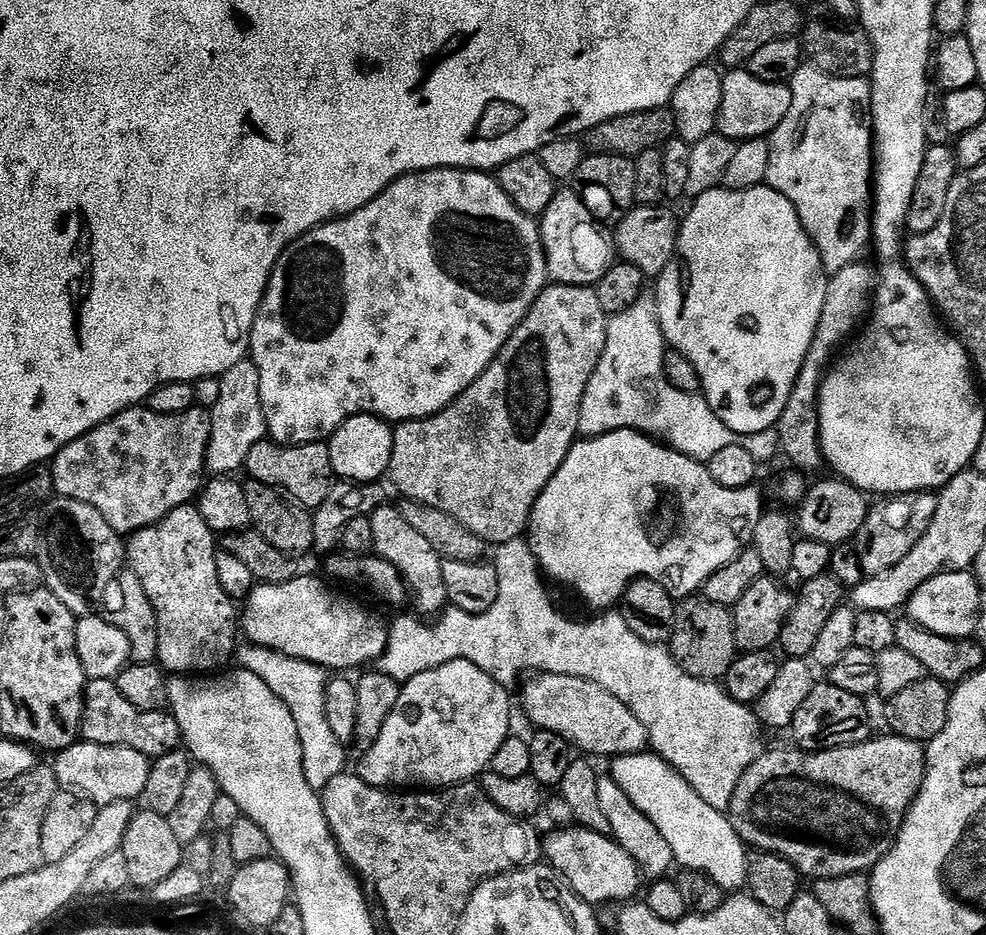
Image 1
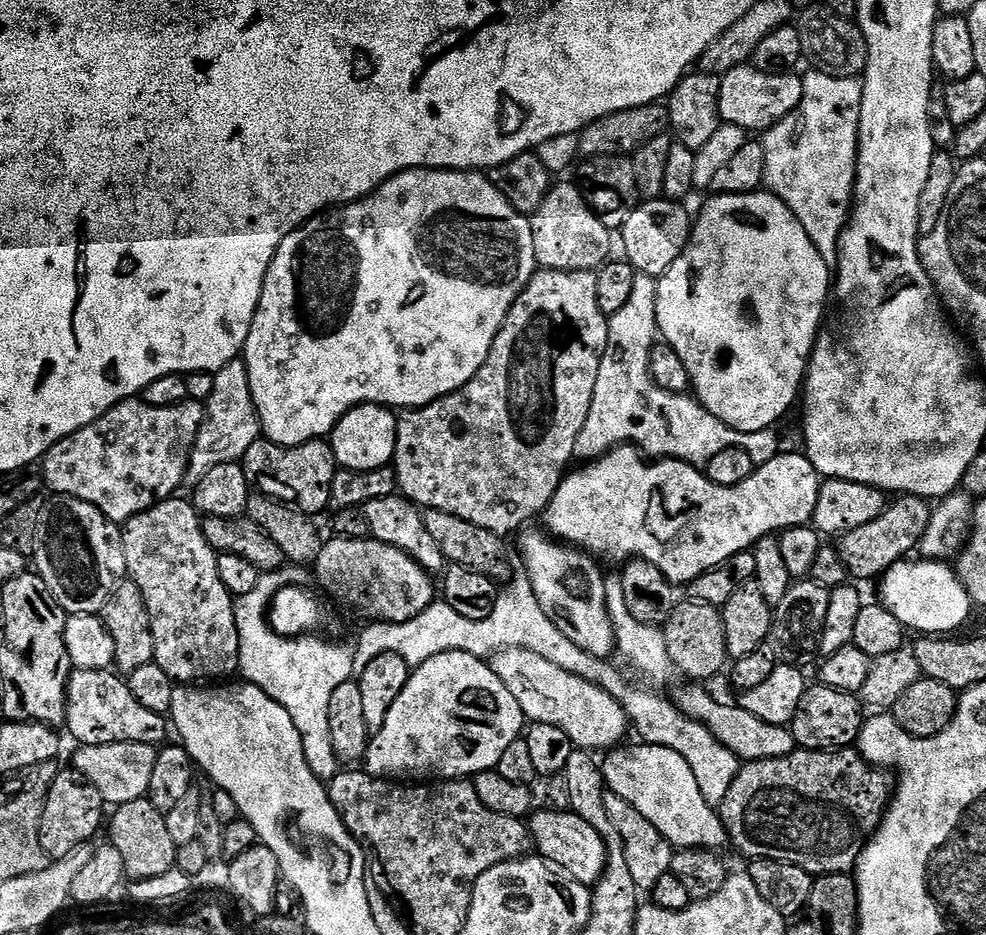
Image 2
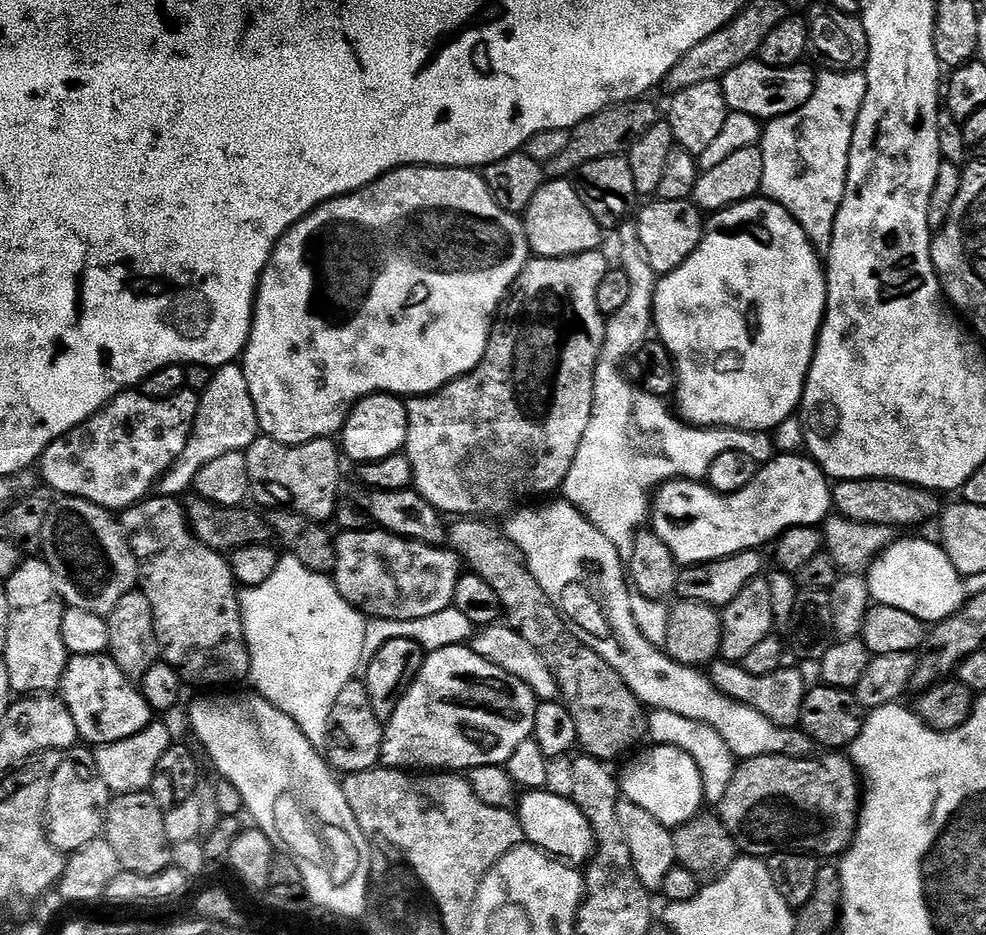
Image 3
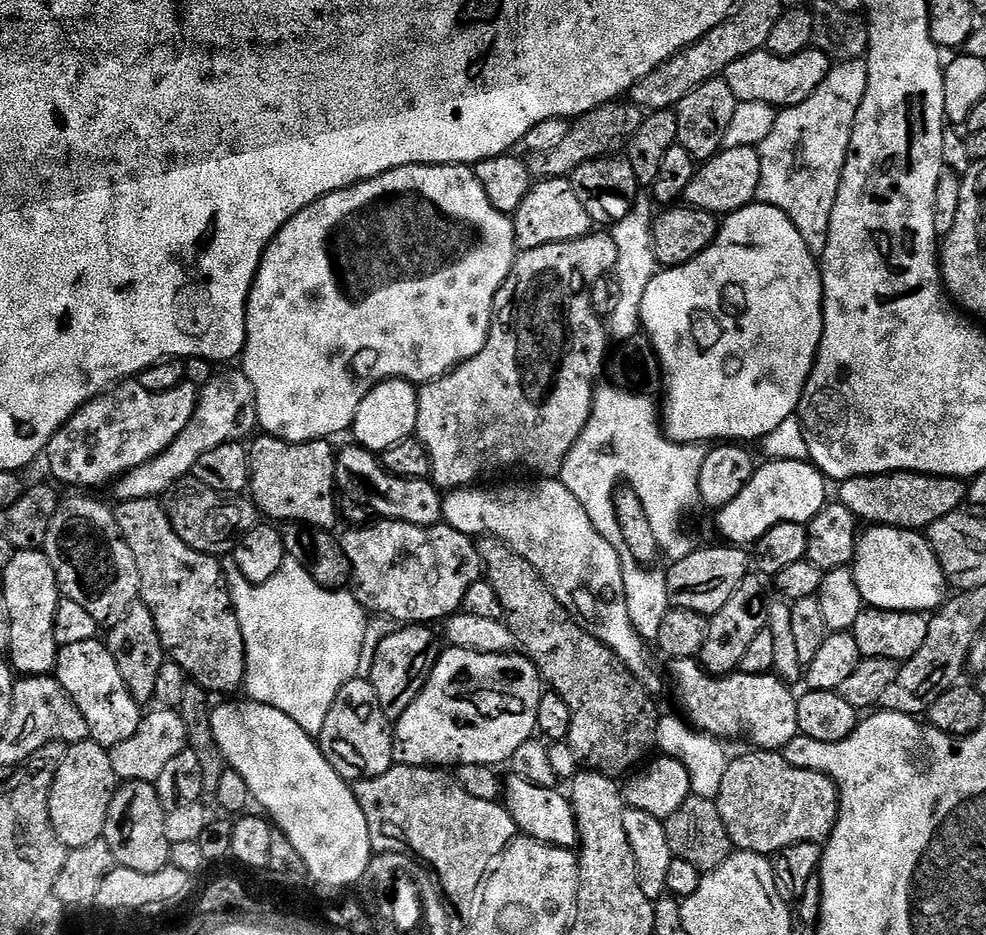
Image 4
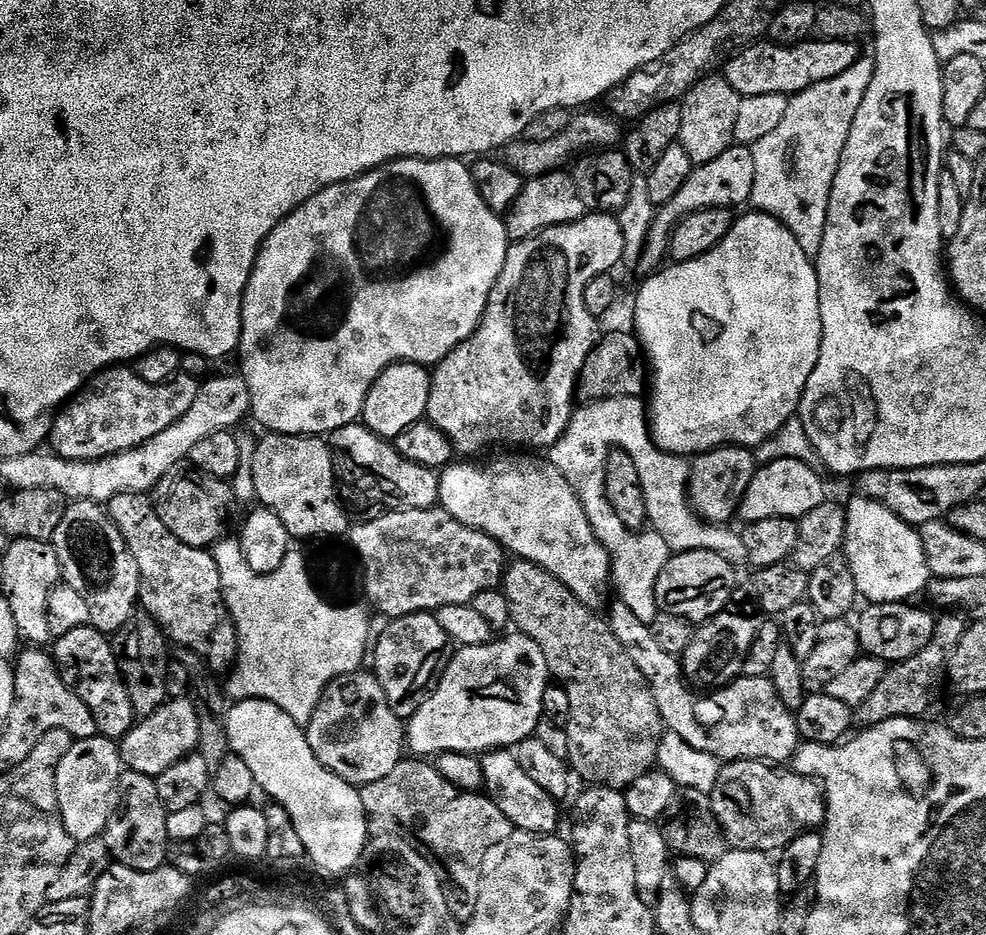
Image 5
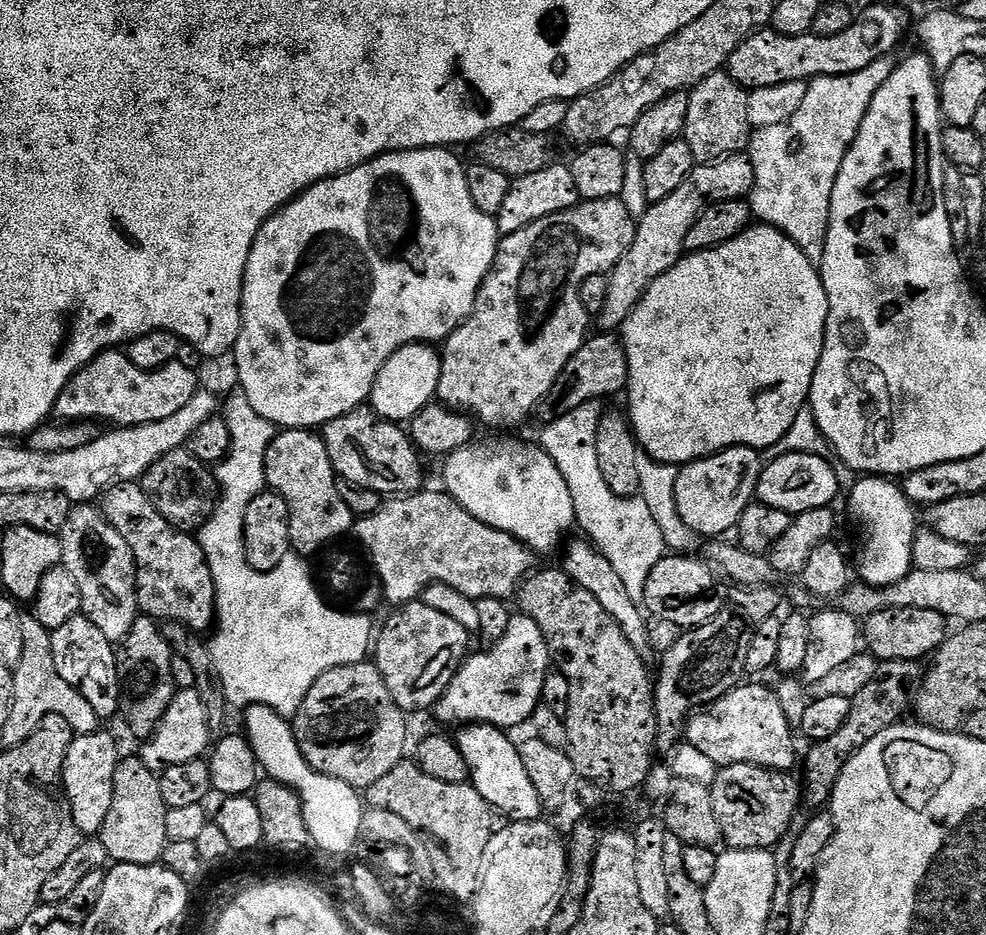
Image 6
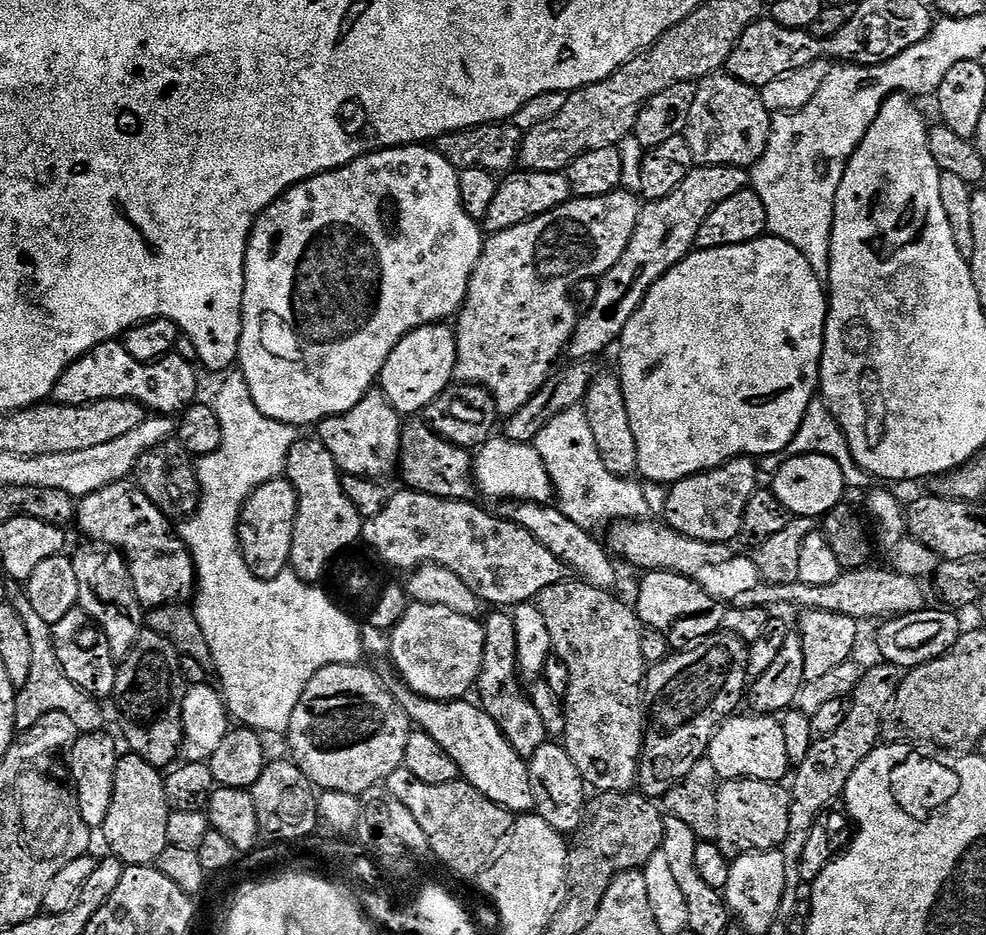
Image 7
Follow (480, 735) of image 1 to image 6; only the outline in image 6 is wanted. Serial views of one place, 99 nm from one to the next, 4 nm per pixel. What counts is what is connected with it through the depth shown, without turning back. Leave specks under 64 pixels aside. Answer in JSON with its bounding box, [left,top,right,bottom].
[434,614,550,730]

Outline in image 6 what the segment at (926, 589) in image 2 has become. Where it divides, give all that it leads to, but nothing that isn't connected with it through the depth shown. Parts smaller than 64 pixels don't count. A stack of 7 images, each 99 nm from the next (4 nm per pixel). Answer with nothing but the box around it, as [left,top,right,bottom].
[846,474,918,588]

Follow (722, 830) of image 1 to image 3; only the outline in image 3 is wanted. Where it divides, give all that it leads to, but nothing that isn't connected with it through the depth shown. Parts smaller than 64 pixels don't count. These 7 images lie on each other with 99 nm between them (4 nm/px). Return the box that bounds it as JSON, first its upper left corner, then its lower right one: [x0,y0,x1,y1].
[618,744,706,830]

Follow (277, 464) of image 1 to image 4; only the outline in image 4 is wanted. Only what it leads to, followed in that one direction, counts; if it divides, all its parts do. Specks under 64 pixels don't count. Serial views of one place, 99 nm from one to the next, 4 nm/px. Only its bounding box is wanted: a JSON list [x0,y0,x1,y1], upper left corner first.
[250,434,338,529]

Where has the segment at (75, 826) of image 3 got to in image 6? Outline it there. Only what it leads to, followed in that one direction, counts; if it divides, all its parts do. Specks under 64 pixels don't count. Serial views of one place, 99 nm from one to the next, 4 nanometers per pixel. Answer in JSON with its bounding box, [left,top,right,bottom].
[64,730,122,837]

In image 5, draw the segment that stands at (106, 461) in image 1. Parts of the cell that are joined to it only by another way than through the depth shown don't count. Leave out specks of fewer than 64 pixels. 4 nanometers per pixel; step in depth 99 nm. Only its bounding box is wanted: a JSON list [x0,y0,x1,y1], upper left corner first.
[47,367,200,462]

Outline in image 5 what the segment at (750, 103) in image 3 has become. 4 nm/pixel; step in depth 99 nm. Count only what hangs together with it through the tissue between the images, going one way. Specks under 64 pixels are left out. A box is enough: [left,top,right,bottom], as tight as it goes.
[722,38,861,98]

